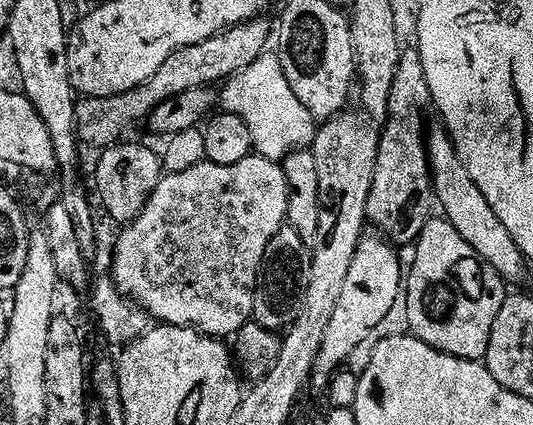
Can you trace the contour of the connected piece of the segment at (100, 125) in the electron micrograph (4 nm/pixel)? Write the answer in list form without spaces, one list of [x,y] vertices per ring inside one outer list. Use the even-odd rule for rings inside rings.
[[[267,17],[249,19],[235,27],[209,37],[209,41],[201,41],[197,45],[178,47],[178,49],[149,77],[147,83],[137,85],[120,95],[109,97],[93,97],[88,95],[80,98],[75,104],[75,120],[77,133],[84,144],[98,149],[114,147],[124,138],[126,131],[131,131],[135,123],[146,120],[155,107],[162,102],[174,99],[186,90],[198,87],[211,87],[222,84],[231,76],[244,71],[253,61],[257,61],[268,50],[267,42],[273,39],[273,23]]]

